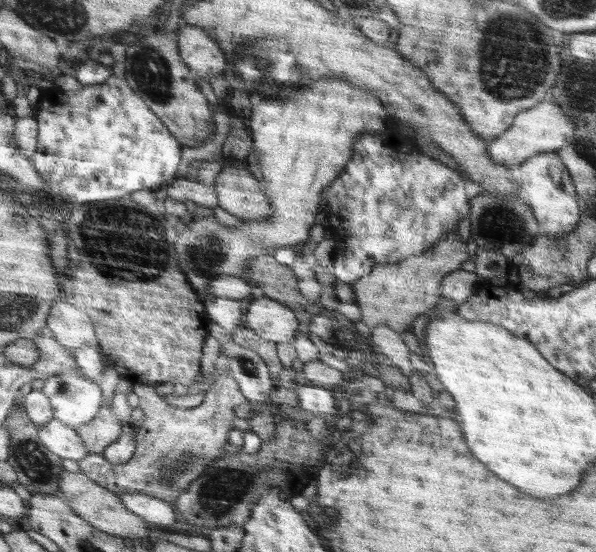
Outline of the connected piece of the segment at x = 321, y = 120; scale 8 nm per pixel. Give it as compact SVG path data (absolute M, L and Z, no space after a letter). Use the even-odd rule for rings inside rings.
M322 77L312 83L310 87L304 85L296 95L290 99L266 99L253 107L251 130L253 133L253 149L260 159L260 169L265 195L269 201L272 214L268 220L244 220L239 227L228 226L219 223L218 219L211 215L208 218L186 217L180 222L181 237L177 239L178 257L182 257L182 271L186 271L186 279L194 288L198 289L198 295L202 295L202 301L207 301L210 283L218 275L232 275L243 277L250 264L250 259L259 255L274 254L280 247L294 246L308 239L310 227L316 223L316 215L320 213L320 201L322 193L337 177L342 169L348 165L353 157L354 143L362 133L370 131L382 131L386 127L389 118L389 109L382 105L376 95L370 91L362 91L360 87L354 87L352 83L339 77Z

